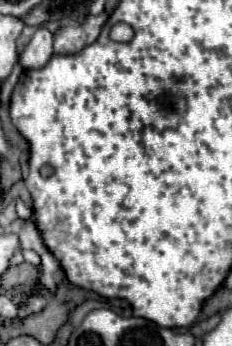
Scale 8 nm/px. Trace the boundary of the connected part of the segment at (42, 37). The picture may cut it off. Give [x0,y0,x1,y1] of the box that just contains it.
[21,28,53,70]

